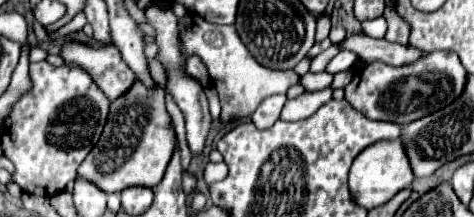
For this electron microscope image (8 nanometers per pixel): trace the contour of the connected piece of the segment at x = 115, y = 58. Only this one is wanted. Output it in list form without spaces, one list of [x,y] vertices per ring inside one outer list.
[[[64,40],[60,56],[66,64],[82,66],[108,100],[116,100],[118,94],[124,94],[136,78],[114,46],[90,46],[80,40]]]

